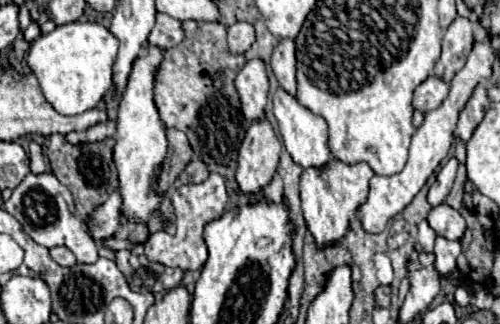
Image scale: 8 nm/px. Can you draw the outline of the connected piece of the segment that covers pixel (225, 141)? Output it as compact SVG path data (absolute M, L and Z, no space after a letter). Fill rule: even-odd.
M184 21L182 29L186 33L184 41L178 47L166 49L164 61L156 73L154 101L164 125L184 131L194 153L208 169L224 173L230 163L238 161L238 149L244 139L244 129L248 127L234 87L234 77L244 67L246 57L228 51L226 27L220 23ZM220 69L226 75L226 85L216 89L212 85L212 75Z

